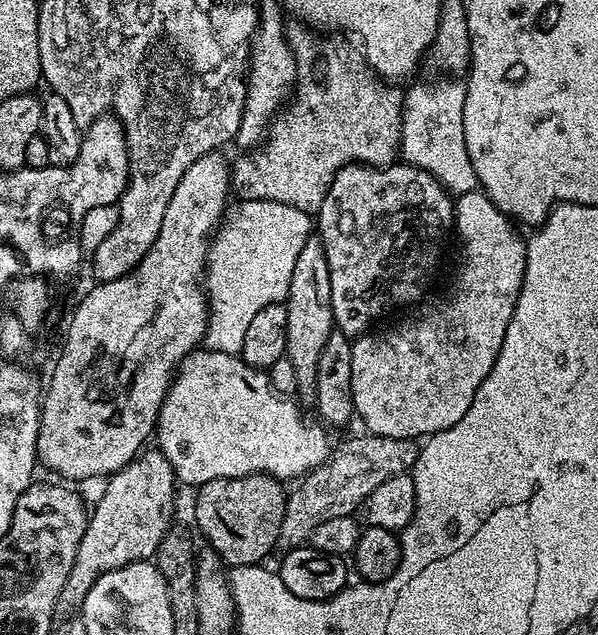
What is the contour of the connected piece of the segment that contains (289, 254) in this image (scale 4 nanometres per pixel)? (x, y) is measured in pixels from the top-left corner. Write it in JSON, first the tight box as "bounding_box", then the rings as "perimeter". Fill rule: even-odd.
{"bounding_box":[203,199,314,353],"perimeter":[[[266,199],[237,200],[227,210],[219,229],[216,230],[208,246],[208,264],[206,266],[206,296],[208,298],[208,330],[204,332],[203,344],[214,351],[234,353],[242,351],[242,342],[250,322],[262,307],[270,303],[283,303],[290,291],[290,275],[294,275],[294,263],[302,252],[302,243],[313,232],[314,221],[311,216],[298,207],[286,203],[274,203]]]}

